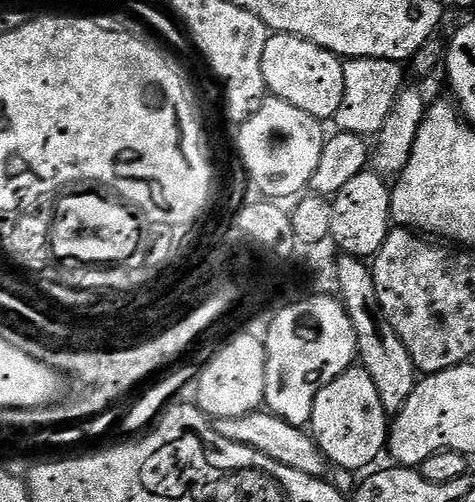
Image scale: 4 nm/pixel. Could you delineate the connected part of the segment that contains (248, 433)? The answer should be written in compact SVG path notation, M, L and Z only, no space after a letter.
M261 408L241 418L217 418L214 422L216 431L226 440L234 440L234 444L242 444L262 452L262 456L270 456L270 460L278 460L278 464L286 464L286 468L294 468L294 472L306 472L311 478L324 478L330 463L318 448L315 438L303 426L295 426L278 415Z

